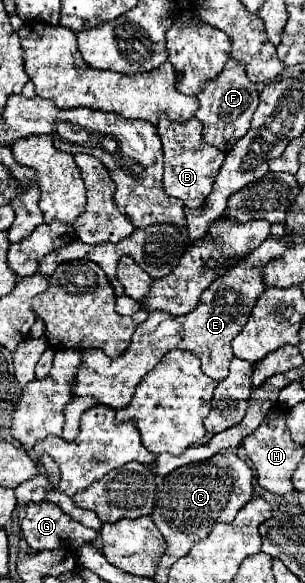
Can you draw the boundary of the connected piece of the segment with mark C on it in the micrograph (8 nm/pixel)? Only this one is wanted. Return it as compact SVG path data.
M218 452L204 462L192 462L176 468L158 480L154 524L168 542L166 554L184 556L196 542L206 538L216 522L232 522L238 510L252 498L252 470L234 452Z

